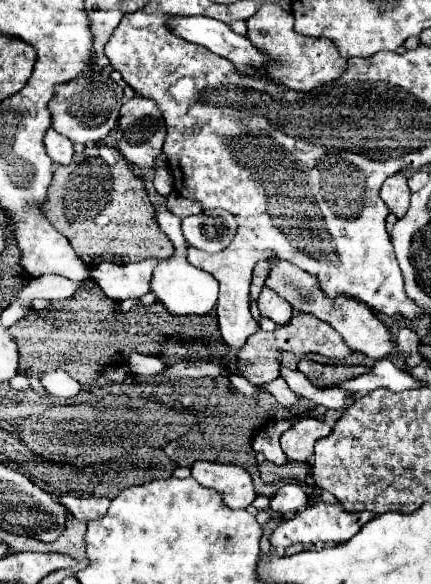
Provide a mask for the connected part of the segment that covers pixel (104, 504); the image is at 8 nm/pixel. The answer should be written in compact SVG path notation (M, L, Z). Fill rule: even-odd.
M57 496L57 500L67 508L71 510L71 514L77 518L77 520L95 520L95 518L101 518L107 508L109 508L109 498L75 498L75 496Z

